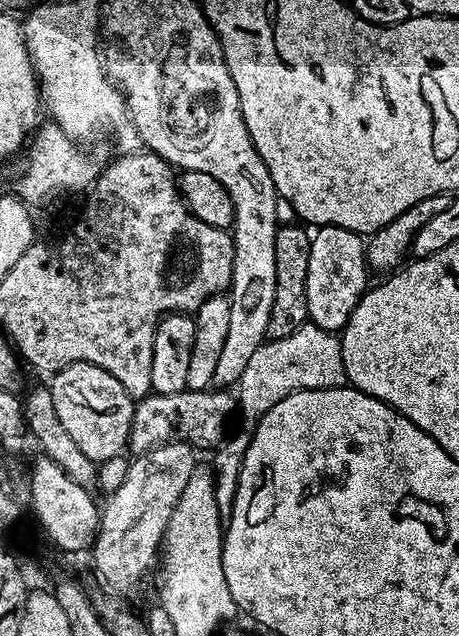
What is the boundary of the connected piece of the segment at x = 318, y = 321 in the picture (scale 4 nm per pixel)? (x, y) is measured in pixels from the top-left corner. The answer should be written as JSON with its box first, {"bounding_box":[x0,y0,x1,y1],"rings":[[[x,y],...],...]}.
{"bounding_box":[307,225,366,331],"rings":[[[321,225],[312,232],[307,257],[307,313],[308,322],[319,329],[344,331],[355,305],[365,294],[365,244],[366,240],[351,229]]]}

